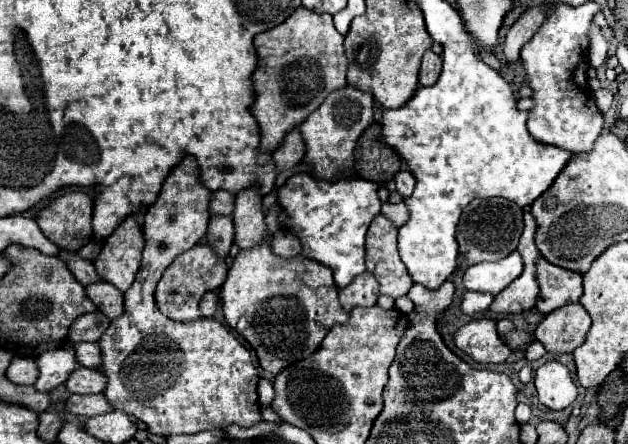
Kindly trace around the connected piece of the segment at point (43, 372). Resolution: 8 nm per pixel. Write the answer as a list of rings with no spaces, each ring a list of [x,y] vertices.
[[[57,348],[43,353],[39,359],[35,359],[39,367],[39,377],[35,381],[35,389],[49,393],[57,385],[65,383],[67,377],[77,367],[74,348]]]

